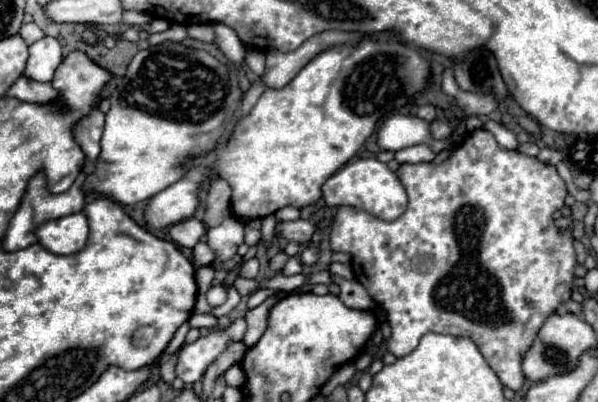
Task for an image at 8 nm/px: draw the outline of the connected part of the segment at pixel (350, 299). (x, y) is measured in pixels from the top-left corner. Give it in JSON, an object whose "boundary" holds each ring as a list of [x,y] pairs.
{"boundary":[[[331,274],[331,282],[339,284],[341,288],[341,302],[349,308],[355,308],[355,310],[371,310],[375,308],[375,302],[371,300],[369,292],[365,292],[365,288],[357,282],[357,280],[345,280],[341,276],[333,276]]]}

